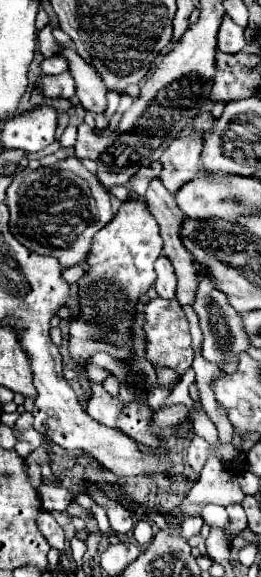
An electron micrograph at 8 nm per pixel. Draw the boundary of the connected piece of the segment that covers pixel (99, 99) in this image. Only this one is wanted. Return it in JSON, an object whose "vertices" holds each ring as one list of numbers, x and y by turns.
{"vertices":[[62,47,58,51,58,55,64,55,70,63,70,73,76,79,76,95,80,97,82,107,88,113,104,113,108,107,106,101,106,93,108,87,102,83,102,77,98,75,98,71,94,71,94,67,90,63,86,63,76,51]]}

